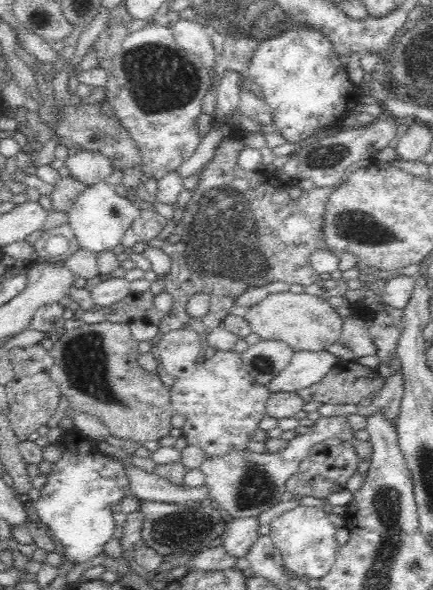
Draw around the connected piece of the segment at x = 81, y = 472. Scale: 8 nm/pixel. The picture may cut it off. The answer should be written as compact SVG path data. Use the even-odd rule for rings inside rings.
M79 435L78 439L60 445L64 449L63 457L52 464L47 484L33 507L39 523L47 528L53 540L61 543L63 557L77 565L105 554L105 544L113 539L116 526L111 503L118 503L132 493L123 468L125 461L96 451L90 437Z

